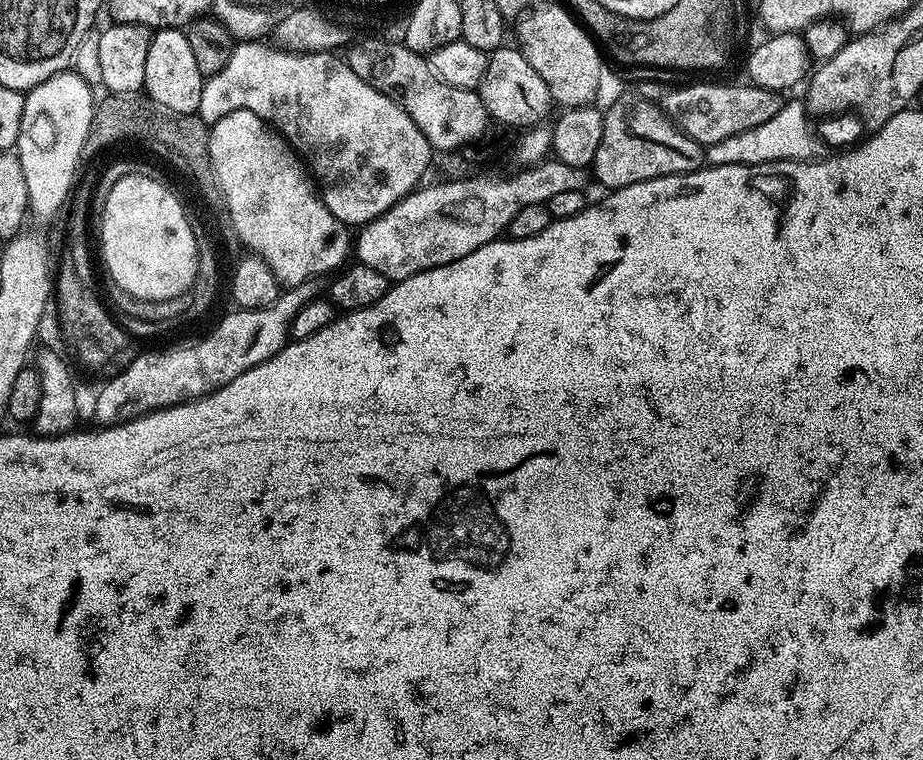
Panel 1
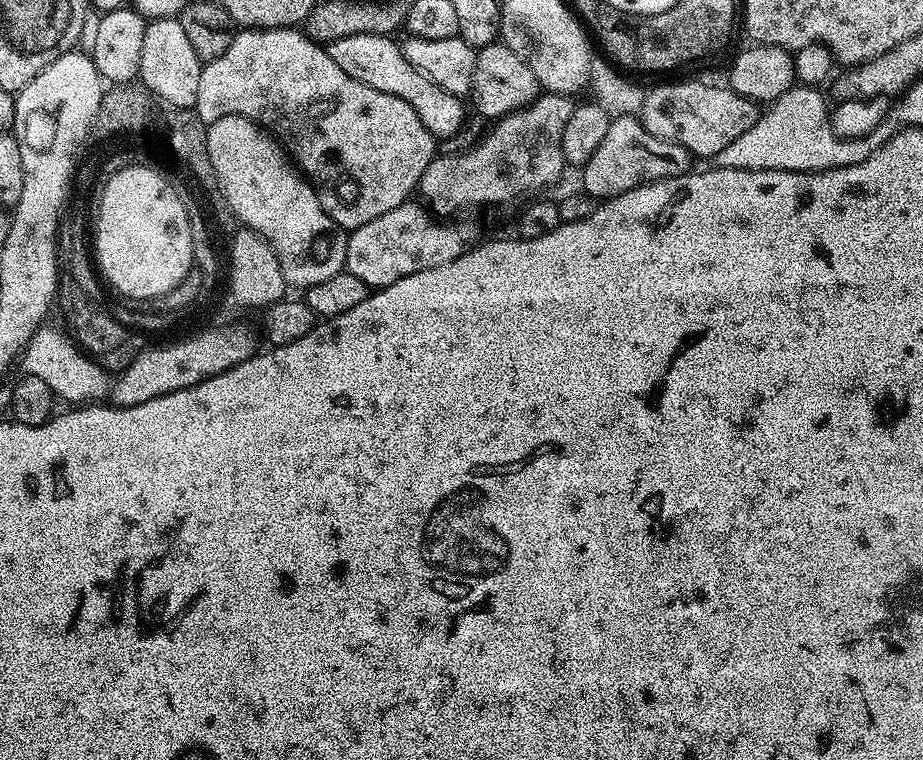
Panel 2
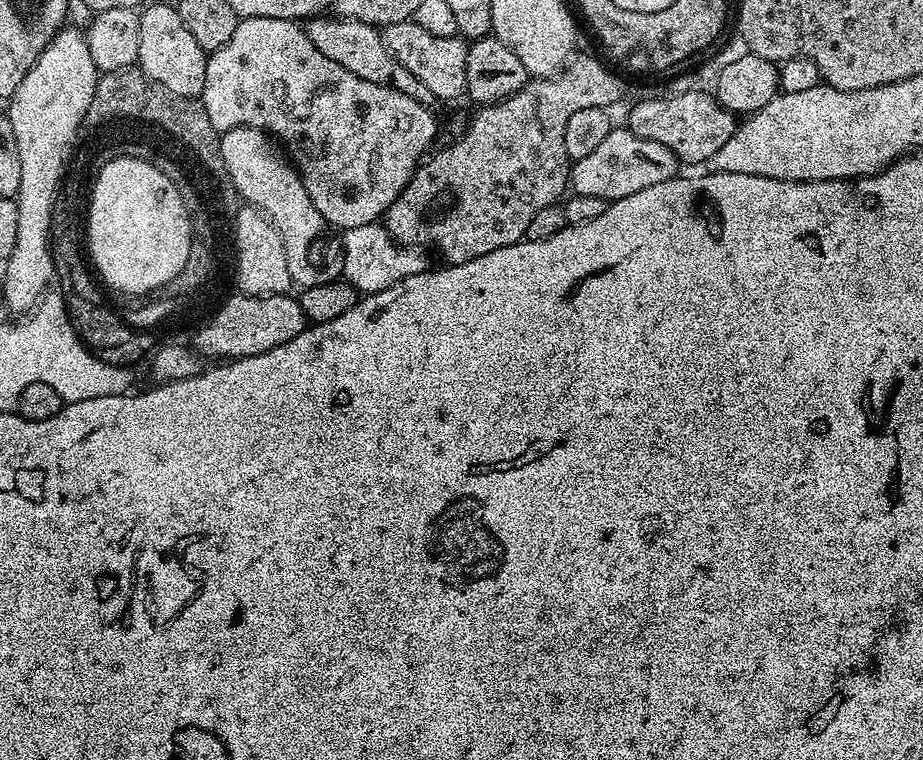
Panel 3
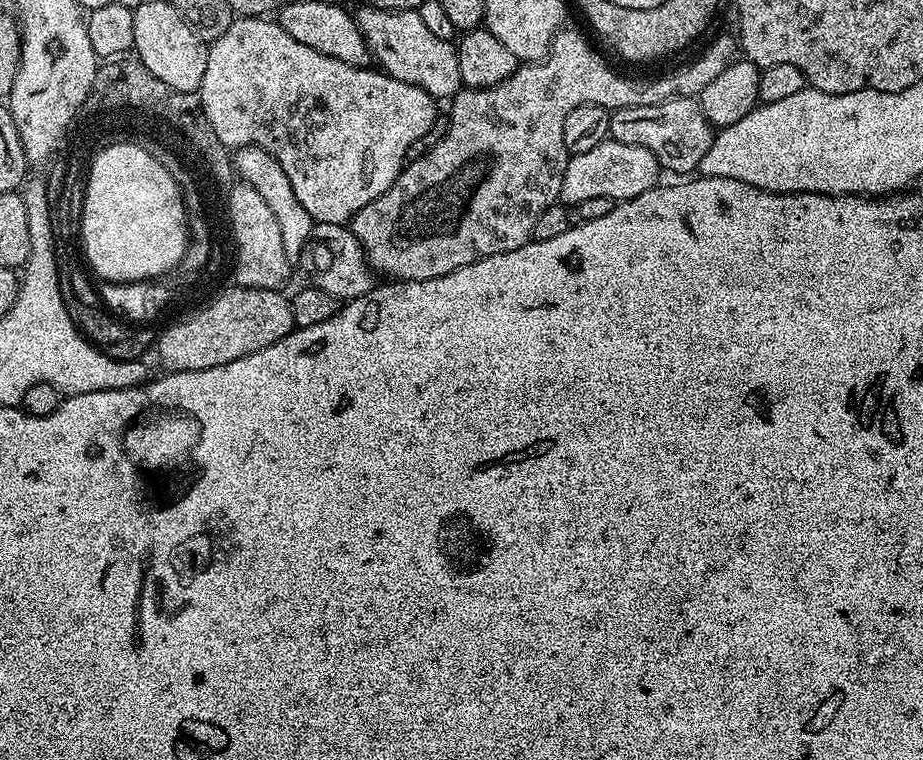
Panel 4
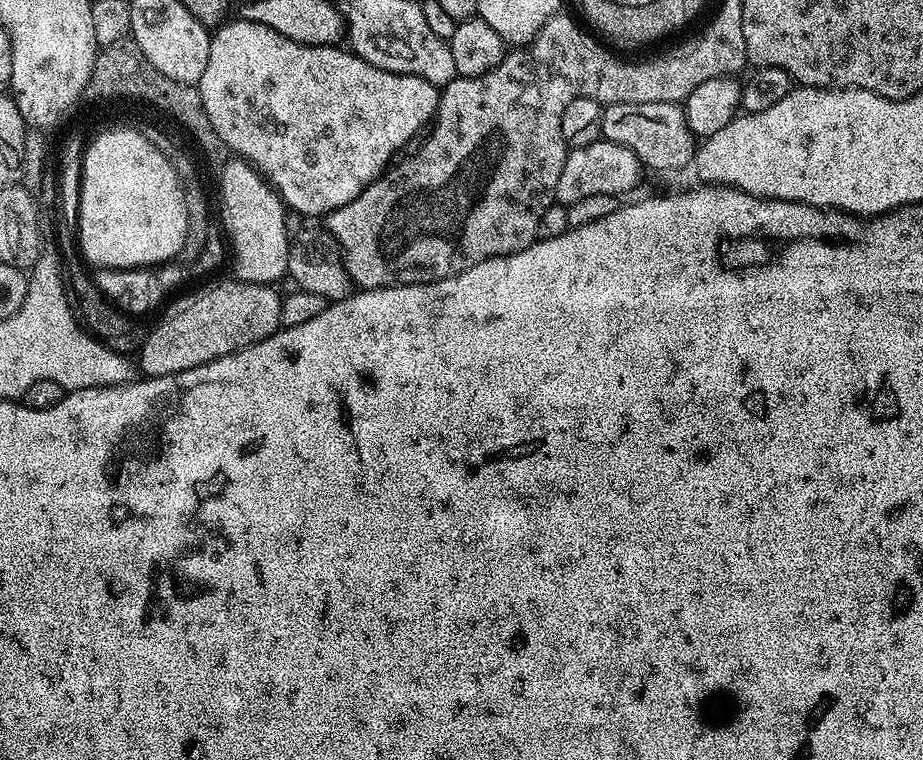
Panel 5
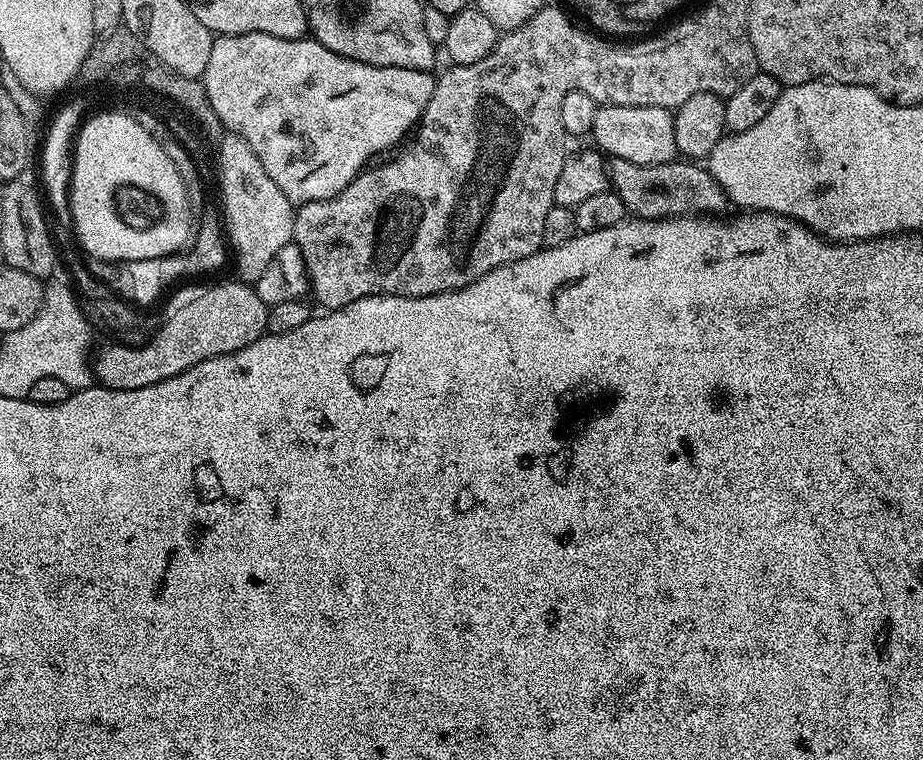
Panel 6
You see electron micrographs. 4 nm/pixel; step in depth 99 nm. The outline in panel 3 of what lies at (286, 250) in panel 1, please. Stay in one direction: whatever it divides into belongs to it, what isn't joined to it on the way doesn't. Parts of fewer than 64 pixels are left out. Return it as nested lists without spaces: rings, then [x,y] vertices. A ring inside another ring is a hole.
[[[231,128],[224,134],[227,137],[224,140],[224,157],[233,180],[236,180],[248,199],[260,204],[260,209],[278,230],[282,246],[286,246],[286,266],[290,266],[293,285],[305,289],[337,279],[337,269],[335,272],[330,265],[319,264],[312,257],[316,239],[326,231],[322,214],[318,214],[314,202],[310,202],[310,194],[306,194],[300,173],[285,159],[281,149],[270,139],[269,133],[259,128]]]

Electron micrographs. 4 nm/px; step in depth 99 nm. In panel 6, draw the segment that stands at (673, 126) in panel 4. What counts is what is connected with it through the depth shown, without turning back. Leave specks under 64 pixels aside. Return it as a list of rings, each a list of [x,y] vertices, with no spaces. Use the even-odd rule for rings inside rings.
[[[599,105],[594,114],[590,140],[597,144],[593,145],[605,157],[617,156],[635,164],[669,164],[678,156],[674,142],[674,115],[669,109],[658,106]]]

